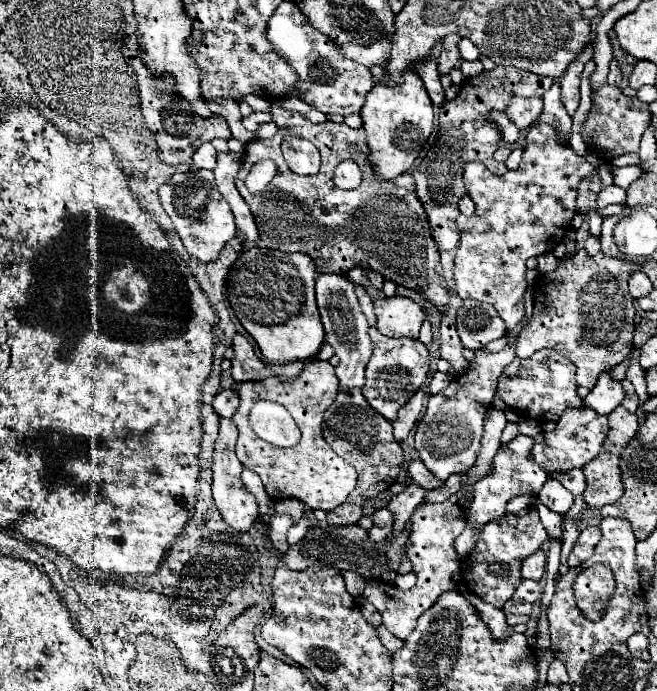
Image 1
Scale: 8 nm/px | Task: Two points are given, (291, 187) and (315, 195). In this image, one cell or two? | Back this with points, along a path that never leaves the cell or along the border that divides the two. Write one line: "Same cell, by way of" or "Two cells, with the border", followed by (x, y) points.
Same cell, by way of (303, 193)

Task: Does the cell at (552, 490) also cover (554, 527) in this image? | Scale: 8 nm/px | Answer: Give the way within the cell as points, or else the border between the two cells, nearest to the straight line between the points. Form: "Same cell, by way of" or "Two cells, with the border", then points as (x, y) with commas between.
Two cells, with the border (537, 497), (538, 501), (541, 504), (543, 504), (543, 506), (549, 508), (550, 511), (557, 512), (557, 514), (562, 515)

